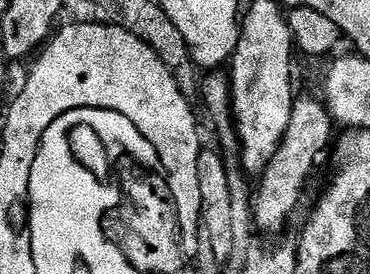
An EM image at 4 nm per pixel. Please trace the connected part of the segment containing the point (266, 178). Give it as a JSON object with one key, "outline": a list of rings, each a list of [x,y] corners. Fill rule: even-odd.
{"outline":[[[296,99],[292,118],[285,129],[284,137],[276,148],[273,158],[258,177],[259,189],[253,192],[253,224],[263,232],[279,232],[287,224],[287,219],[295,212],[299,199],[303,196],[303,187],[319,160],[323,151],[328,151],[332,143],[331,128],[333,121],[327,113],[327,106],[322,99]],[[328,143],[328,144],[327,144]]]}

